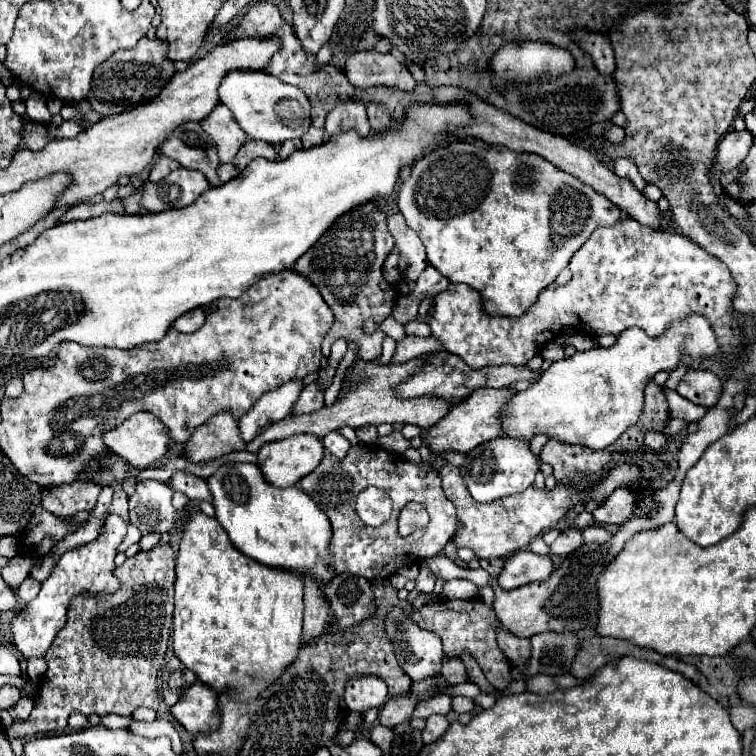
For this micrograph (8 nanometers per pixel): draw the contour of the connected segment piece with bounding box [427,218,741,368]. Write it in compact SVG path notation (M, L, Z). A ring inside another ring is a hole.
M623 218L613 226L597 228L589 240L575 252L569 262L569 270L573 278L565 286L547 286L537 302L517 318L509 316L491 316L483 310L483 298L477 290L469 288L467 284L449 284L447 290L439 292L433 298L433 312L429 312L427 326L431 328L431 336L437 338L443 348L451 354L457 354L465 360L471 368L483 366L501 366L501 364L527 364L535 354L543 350L543 346L557 338L561 328L577 328L583 336L605 336L613 334L619 336L625 328L637 326L647 332L647 336L659 336L671 322L685 318L691 312L703 312L717 334L719 346L725 352L723 360L727 362L729 356L739 354L741 344L741 330L737 320L733 318L731 298L735 294L735 282L727 266L713 254L707 254L705 248L689 240L685 234L657 230L645 224L639 224L635 218Z

